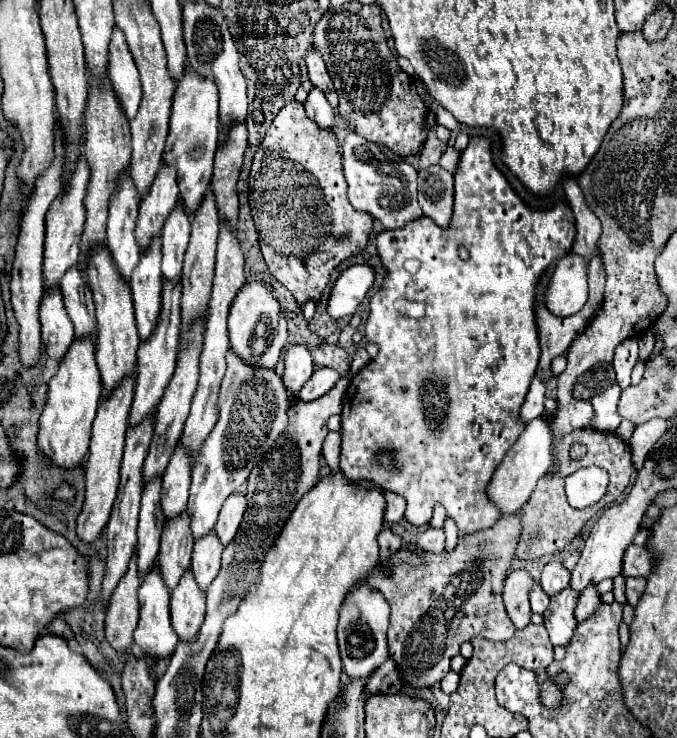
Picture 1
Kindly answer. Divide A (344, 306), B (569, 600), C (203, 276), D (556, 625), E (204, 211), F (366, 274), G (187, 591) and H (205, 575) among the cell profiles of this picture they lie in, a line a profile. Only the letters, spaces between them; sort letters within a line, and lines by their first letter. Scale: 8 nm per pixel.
A F
B D
C E
G
H

